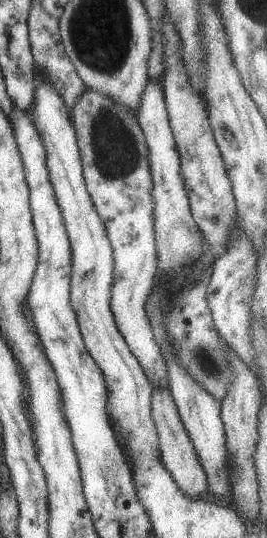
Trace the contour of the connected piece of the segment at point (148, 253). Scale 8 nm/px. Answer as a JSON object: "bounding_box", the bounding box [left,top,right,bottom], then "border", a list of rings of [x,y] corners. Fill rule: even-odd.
{"bounding_box":[69,87,167,387],"border":[[[86,87],[80,94],[80,97],[76,98],[69,113],[79,149],[85,188],[89,198],[92,200],[94,210],[96,210],[100,221],[104,224],[107,238],[113,251],[114,275],[112,278],[112,289],[110,290],[109,308],[114,318],[114,323],[120,335],[124,338],[130,353],[140,364],[141,370],[151,386],[167,387],[165,365],[160,357],[159,347],[155,344],[155,339],[152,337],[143,308],[146,296],[153,286],[157,270],[153,187],[148,167],[148,148],[146,147],[144,134],[132,109],[108,97],[106,94],[91,90],[89,87]]]}

